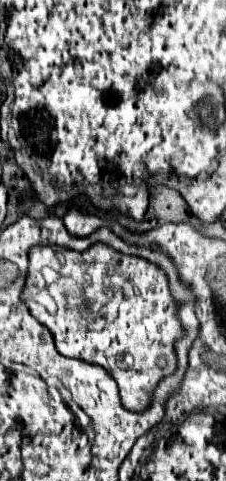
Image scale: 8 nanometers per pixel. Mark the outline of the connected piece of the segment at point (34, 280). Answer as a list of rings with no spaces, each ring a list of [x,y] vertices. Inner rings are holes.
[[[96,243],[92,245],[90,249],[86,249],[84,253],[78,253],[78,251],[72,251],[72,249],[66,249],[66,247],[60,247],[60,245],[36,245],[36,247],[30,247],[28,251],[28,275],[26,275],[26,285],[24,285],[24,291],[22,291],[22,301],[26,303],[28,311],[42,323],[48,327],[48,331],[52,333],[54,337],[54,343],[56,343],[56,349],[58,353],[66,355],[66,357],[74,357],[74,359],[82,359],[86,363],[92,363],[92,365],[100,365],[106,369],[106,373],[116,381],[118,389],[120,389],[120,397],[122,397],[122,407],[128,409],[128,411],[136,411],[136,413],[142,413],[150,407],[152,403],[152,391],[156,389],[156,385],[172,375],[178,367],[178,359],[176,359],[176,349],[174,349],[174,343],[184,335],[184,327],[178,319],[178,303],[176,299],[172,297],[170,293],[170,287],[168,287],[168,275],[154,263],[142,259],[142,257],[130,257],[130,255],[124,255],[124,253],[116,253],[114,249],[102,245],[102,243]],[[114,285],[120,285],[122,291],[124,291],[124,299],[118,307],[118,311],[114,315],[108,315],[104,313],[104,307],[108,303],[108,291],[114,287]]]

